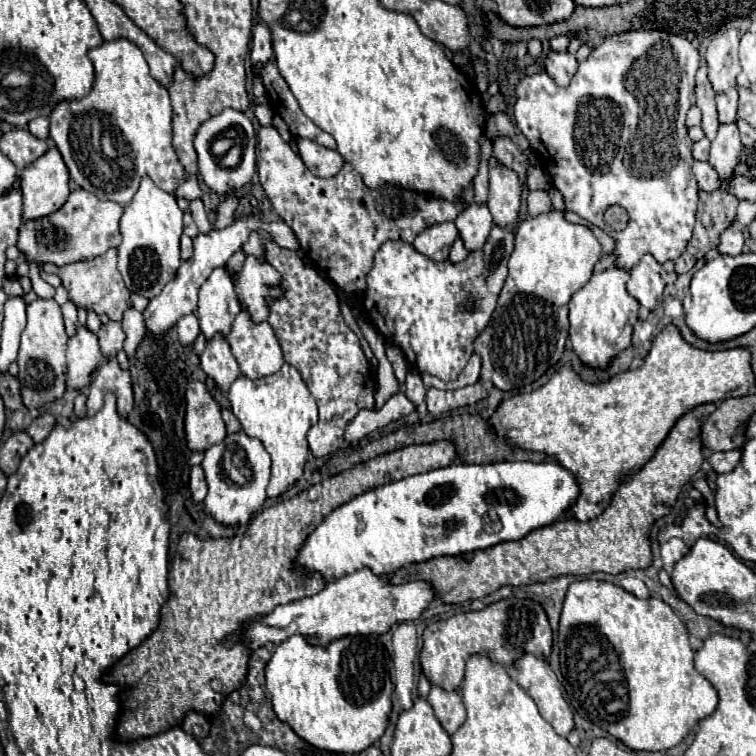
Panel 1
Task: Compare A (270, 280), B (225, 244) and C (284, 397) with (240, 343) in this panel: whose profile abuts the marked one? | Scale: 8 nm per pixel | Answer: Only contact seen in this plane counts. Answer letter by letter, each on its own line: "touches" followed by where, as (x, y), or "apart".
A: touches (251, 316)
B: apart
C: touches (263, 376)

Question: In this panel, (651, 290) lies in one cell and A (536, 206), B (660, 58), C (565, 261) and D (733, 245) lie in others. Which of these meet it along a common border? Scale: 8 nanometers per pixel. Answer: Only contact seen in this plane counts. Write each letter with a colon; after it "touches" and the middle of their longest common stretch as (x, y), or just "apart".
A: apart
B: touches (644, 255)
C: apart
D: apart

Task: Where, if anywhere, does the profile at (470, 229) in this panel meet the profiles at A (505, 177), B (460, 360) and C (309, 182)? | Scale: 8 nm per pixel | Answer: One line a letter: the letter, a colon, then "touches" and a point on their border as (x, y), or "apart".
A: touches (490, 214)
B: touches (485, 241)
C: touches (459, 212)

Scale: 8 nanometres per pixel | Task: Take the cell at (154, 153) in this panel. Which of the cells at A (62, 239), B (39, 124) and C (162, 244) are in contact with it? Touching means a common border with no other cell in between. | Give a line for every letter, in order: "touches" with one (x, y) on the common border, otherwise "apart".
A: touches (98, 197)
B: touches (49, 126)
C: touches (153, 183)

